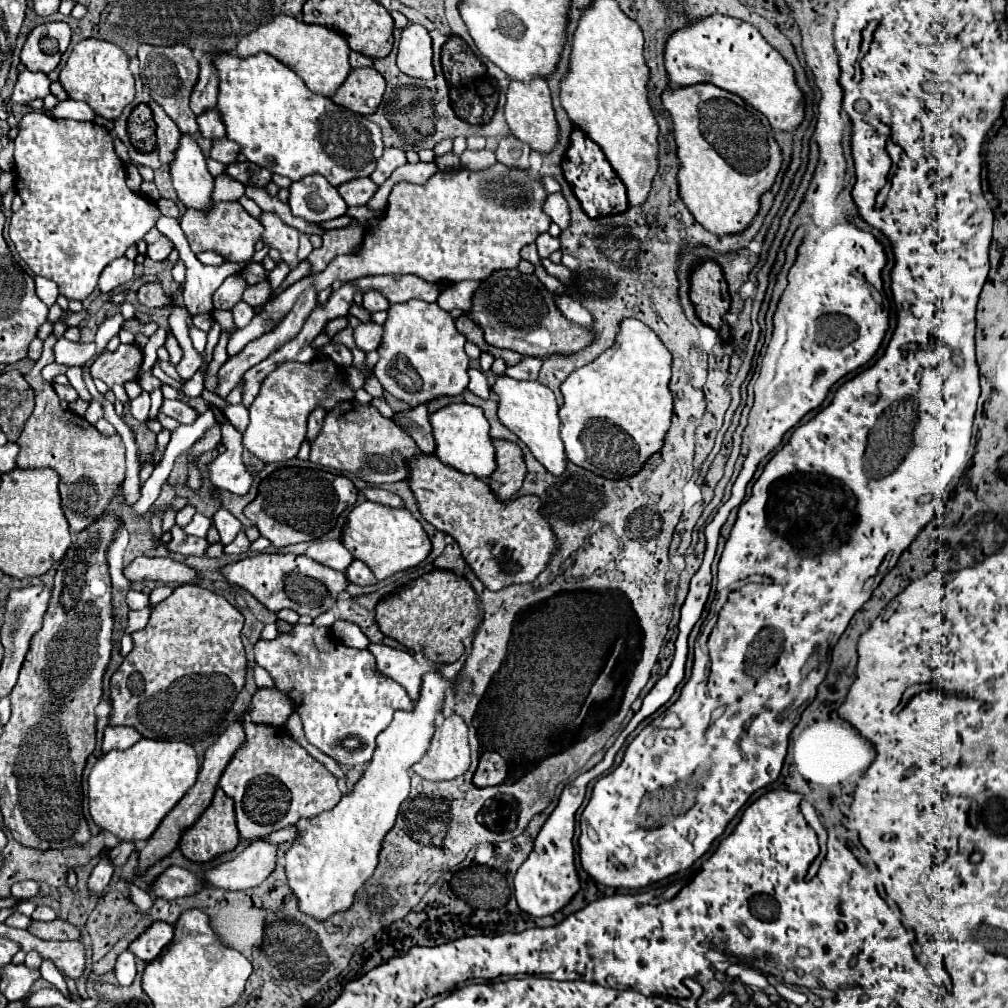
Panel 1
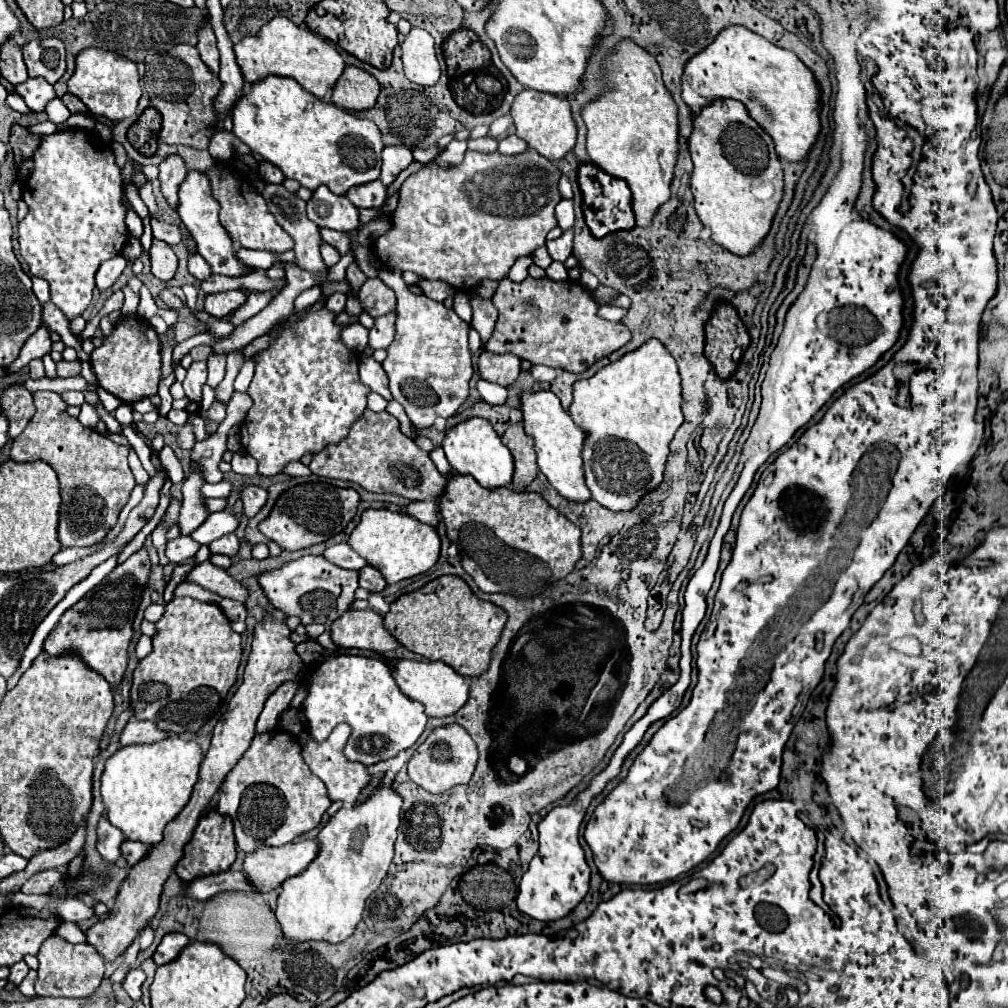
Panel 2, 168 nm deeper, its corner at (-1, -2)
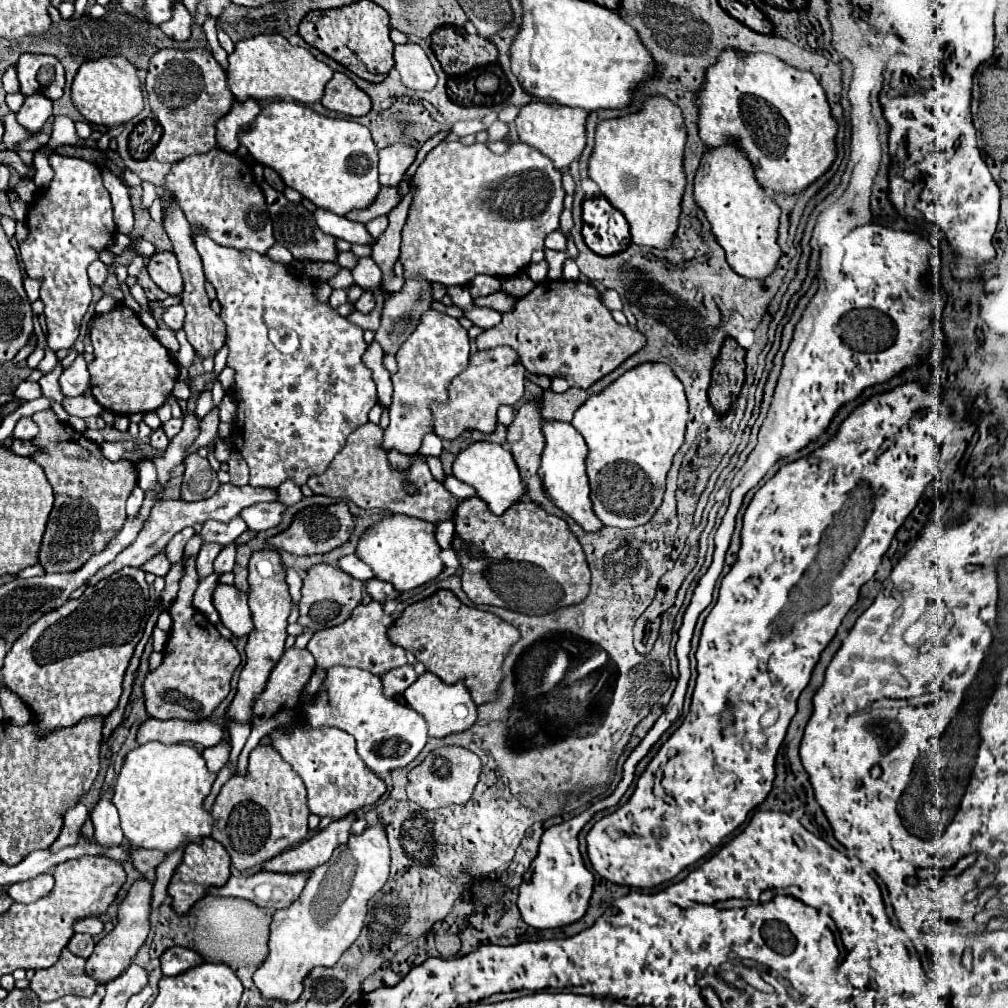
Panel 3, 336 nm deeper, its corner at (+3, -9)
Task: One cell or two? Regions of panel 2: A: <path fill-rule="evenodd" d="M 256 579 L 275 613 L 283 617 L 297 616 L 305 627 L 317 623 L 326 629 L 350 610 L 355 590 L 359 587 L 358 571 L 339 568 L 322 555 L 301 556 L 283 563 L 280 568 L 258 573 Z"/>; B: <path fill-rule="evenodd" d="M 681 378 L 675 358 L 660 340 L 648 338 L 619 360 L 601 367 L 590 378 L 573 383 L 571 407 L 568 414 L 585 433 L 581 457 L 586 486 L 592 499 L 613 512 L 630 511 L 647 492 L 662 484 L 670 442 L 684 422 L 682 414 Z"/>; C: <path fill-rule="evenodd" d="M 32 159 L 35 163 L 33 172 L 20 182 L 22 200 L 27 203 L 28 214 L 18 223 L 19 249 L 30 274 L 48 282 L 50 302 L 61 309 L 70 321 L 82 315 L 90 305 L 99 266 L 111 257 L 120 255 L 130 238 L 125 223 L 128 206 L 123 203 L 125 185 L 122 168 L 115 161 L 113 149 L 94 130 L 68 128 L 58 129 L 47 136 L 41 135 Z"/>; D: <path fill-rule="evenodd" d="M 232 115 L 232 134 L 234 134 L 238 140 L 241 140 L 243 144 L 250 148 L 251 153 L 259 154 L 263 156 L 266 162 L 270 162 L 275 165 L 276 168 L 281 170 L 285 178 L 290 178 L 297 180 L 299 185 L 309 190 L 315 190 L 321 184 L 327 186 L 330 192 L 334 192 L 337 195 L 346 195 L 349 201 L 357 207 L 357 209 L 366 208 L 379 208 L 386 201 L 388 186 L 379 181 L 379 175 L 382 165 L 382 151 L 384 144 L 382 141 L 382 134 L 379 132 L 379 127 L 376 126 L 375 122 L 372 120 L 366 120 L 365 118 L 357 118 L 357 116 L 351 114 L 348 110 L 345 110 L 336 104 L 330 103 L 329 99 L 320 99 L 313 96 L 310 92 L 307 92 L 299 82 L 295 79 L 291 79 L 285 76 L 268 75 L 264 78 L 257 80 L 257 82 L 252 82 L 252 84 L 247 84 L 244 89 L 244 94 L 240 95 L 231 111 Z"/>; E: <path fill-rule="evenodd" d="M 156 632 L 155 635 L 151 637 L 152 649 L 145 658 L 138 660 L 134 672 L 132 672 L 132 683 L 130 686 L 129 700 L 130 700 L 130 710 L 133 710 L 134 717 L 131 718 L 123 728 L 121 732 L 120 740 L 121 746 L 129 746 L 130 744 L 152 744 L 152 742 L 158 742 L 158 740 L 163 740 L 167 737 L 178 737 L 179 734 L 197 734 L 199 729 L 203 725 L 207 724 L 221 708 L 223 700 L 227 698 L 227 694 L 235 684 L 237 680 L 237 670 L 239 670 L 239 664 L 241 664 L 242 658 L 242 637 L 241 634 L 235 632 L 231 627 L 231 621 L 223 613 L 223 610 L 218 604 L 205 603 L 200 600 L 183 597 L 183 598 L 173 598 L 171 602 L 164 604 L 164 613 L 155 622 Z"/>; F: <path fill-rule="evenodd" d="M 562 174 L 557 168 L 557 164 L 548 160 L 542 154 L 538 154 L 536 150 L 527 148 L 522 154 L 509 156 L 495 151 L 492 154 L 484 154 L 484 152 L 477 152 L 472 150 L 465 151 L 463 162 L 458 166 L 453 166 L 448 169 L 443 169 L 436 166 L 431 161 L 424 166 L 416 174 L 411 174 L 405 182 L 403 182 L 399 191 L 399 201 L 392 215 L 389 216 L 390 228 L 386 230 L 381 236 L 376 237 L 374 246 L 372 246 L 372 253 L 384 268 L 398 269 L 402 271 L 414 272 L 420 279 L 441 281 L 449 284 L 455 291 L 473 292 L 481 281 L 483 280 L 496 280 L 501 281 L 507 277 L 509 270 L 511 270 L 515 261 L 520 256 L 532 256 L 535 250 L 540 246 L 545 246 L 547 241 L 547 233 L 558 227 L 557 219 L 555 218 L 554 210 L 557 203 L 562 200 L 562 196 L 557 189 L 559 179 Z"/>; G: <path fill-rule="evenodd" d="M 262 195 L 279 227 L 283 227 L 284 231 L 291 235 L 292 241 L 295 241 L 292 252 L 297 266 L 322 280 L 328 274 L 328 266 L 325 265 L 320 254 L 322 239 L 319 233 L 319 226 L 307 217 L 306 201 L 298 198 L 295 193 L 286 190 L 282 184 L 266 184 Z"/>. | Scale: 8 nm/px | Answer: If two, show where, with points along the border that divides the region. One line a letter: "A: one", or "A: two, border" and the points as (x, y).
A: one
B: one
C: one
D: two, border (377, 179), (353, 186), (346, 194)
E: two, border (134, 717), (151, 721), (164, 730), (168, 736)
F: one
G: one

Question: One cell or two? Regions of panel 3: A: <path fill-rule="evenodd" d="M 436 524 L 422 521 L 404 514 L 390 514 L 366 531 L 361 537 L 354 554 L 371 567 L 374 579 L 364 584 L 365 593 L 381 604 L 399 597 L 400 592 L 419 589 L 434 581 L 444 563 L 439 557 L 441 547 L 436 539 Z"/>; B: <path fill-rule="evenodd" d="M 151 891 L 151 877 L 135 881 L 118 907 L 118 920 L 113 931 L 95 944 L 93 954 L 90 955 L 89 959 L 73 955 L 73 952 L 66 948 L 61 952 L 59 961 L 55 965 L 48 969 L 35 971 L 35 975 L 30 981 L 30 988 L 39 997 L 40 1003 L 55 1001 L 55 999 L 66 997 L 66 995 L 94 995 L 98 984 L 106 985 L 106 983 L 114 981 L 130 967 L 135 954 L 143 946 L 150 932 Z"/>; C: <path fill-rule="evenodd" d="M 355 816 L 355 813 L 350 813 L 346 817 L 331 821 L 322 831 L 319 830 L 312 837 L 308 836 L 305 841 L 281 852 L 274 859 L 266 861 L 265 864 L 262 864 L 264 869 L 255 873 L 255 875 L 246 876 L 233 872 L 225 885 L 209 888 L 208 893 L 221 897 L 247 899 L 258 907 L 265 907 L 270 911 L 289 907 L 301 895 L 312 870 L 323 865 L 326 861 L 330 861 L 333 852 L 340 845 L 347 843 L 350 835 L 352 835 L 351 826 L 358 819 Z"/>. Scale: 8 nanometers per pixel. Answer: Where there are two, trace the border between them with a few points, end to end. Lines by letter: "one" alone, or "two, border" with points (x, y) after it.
A: two, border (375, 578), (389, 582), (399, 592)
B: two, border (86, 960), (84, 965), (85, 971), (97, 984)
C: two, border (263, 869), (277, 872), (311, 870)

